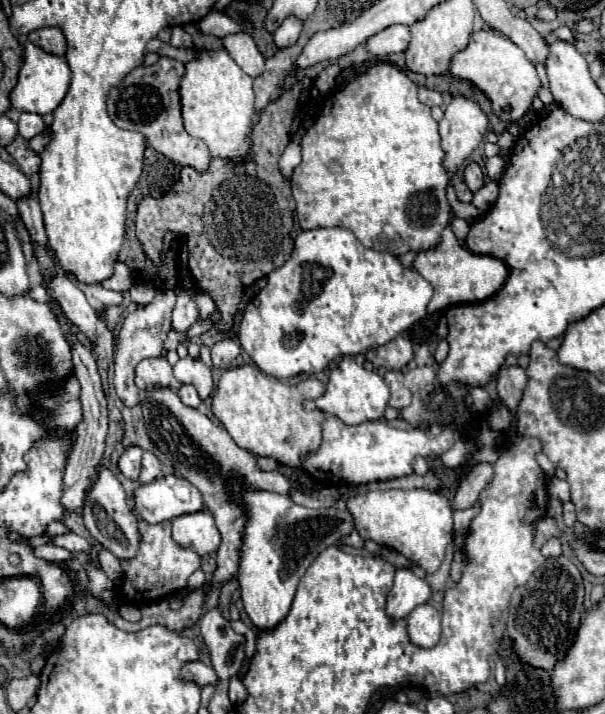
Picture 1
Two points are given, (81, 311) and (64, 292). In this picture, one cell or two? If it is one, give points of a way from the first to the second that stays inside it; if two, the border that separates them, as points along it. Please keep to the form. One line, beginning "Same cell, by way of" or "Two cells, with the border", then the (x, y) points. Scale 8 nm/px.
Same cell, by way of (76, 300)

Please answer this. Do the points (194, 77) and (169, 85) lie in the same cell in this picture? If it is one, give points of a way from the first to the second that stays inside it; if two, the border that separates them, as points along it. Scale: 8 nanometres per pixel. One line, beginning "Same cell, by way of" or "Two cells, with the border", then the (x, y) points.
Two cells, with the border (186, 63), (186, 72), (180, 83), (184, 127), (191, 136), (200, 138), (207, 144), (211, 156)

